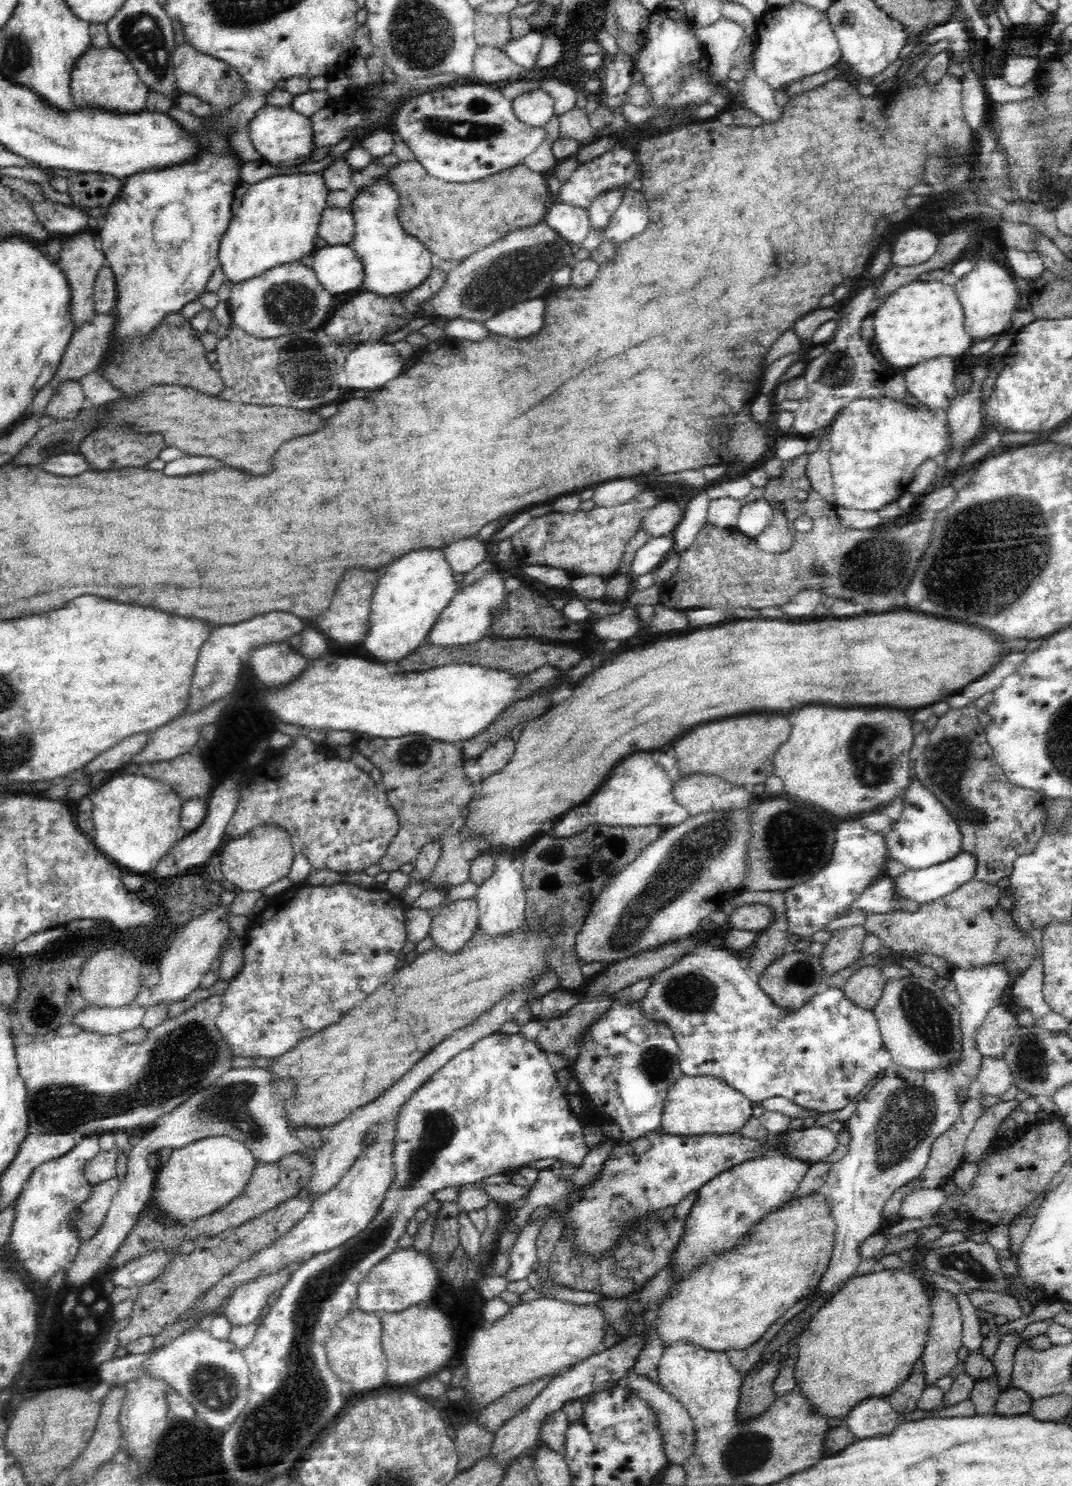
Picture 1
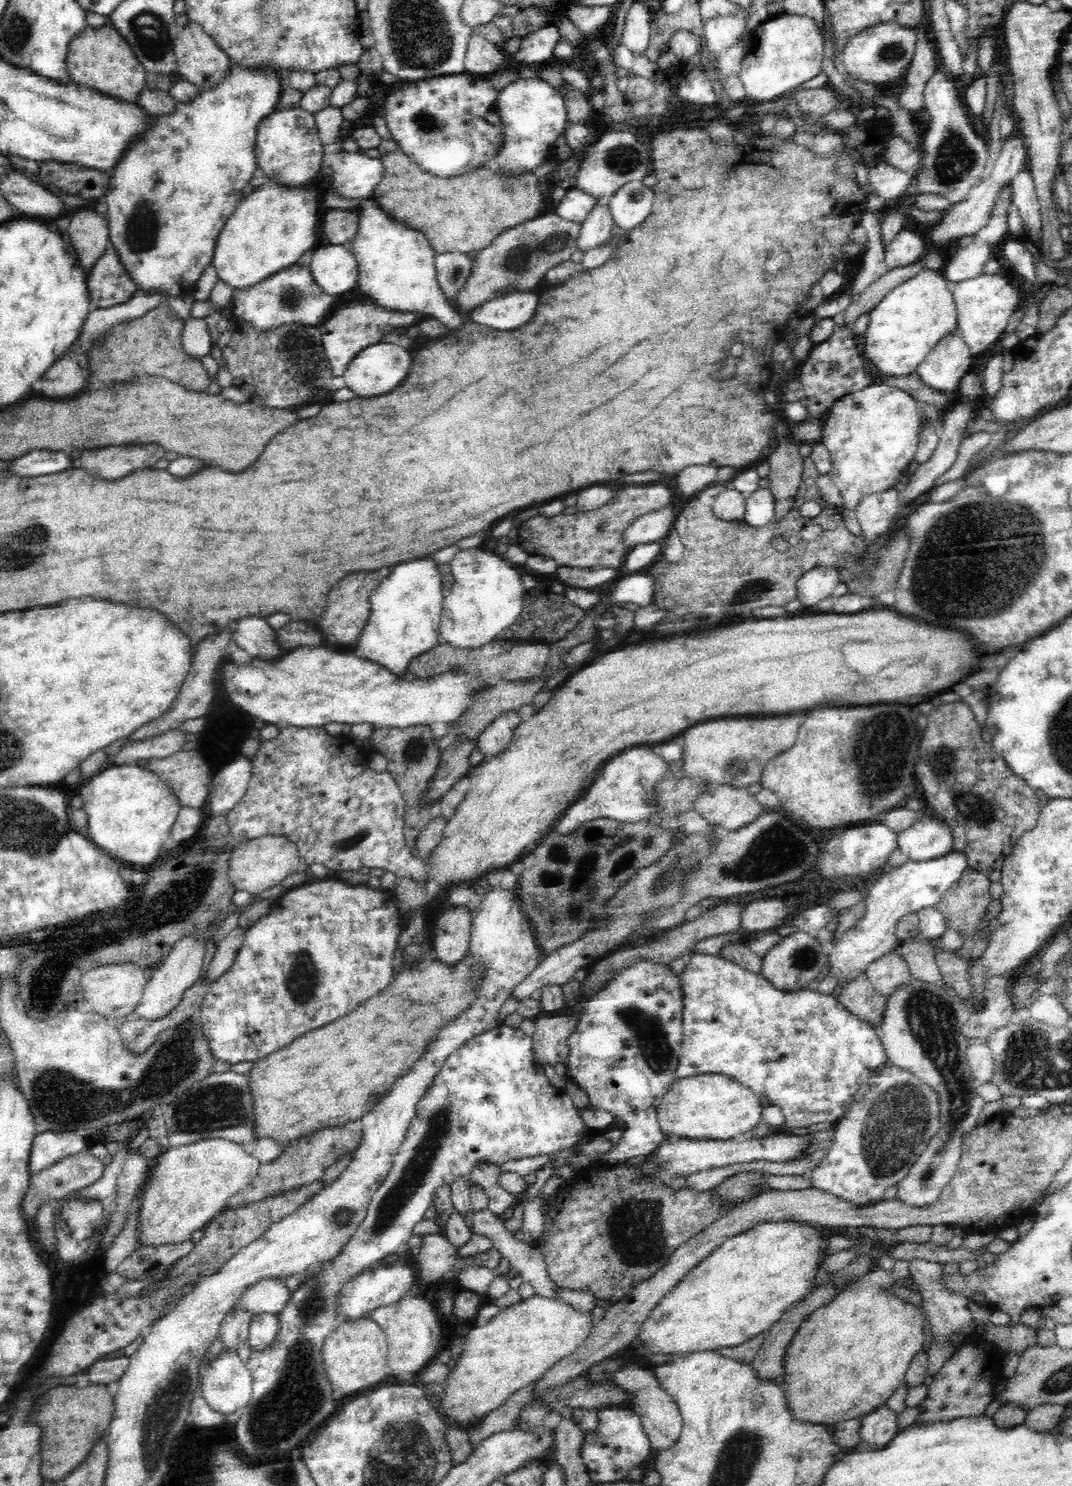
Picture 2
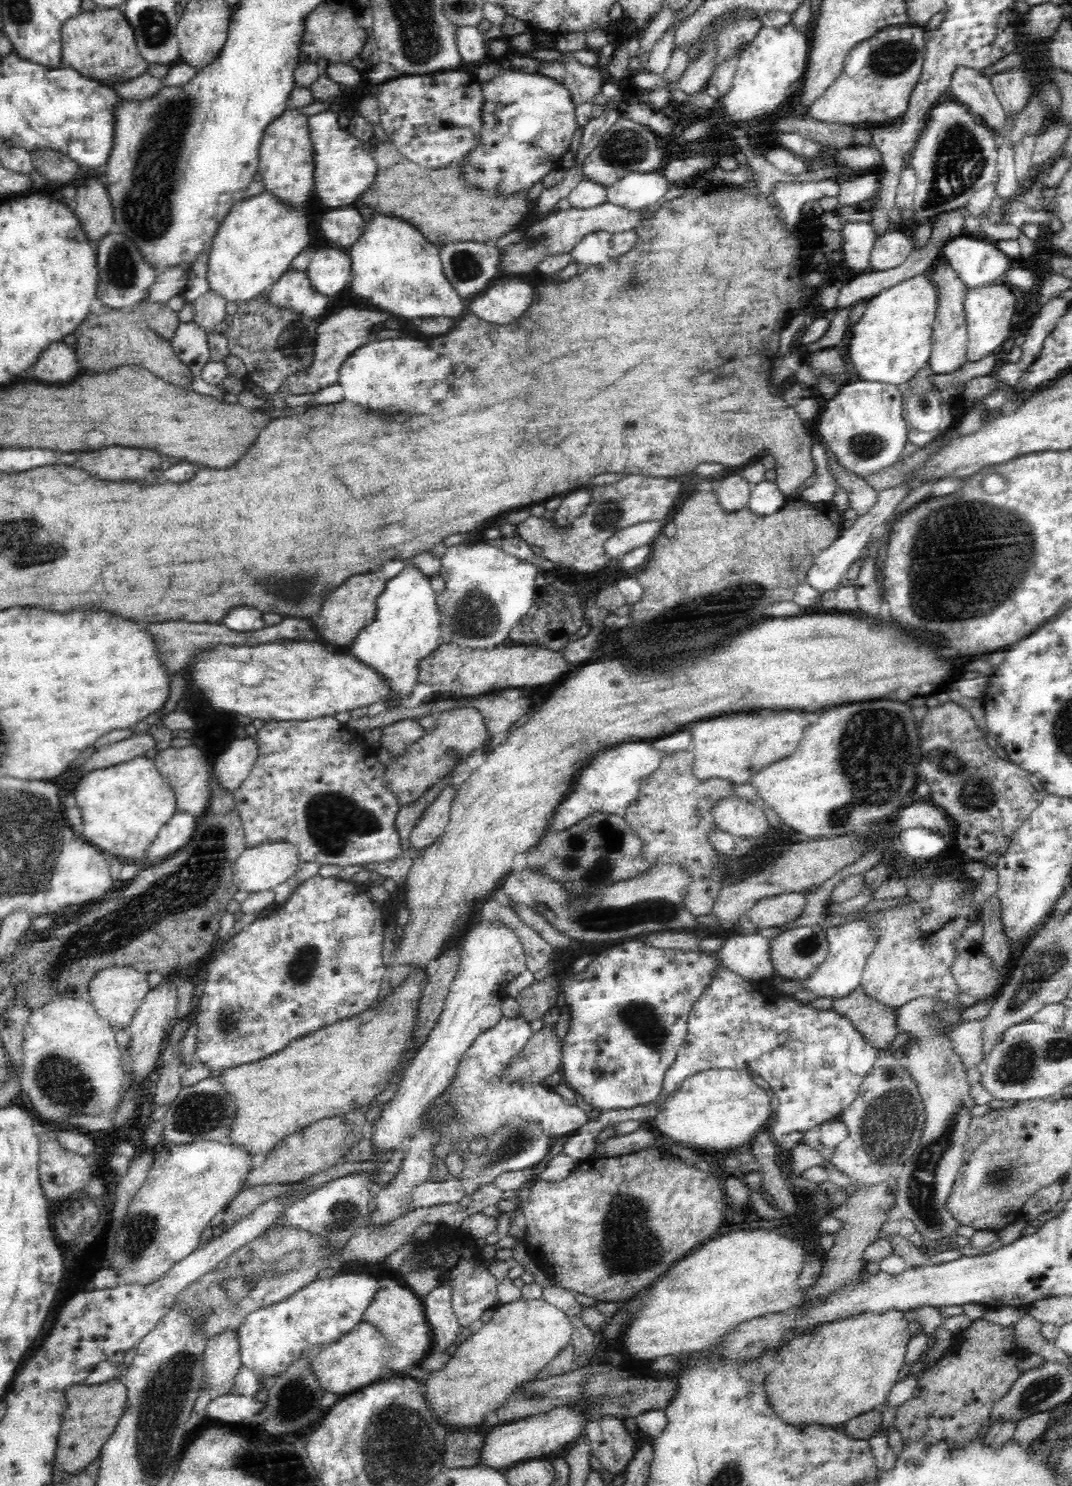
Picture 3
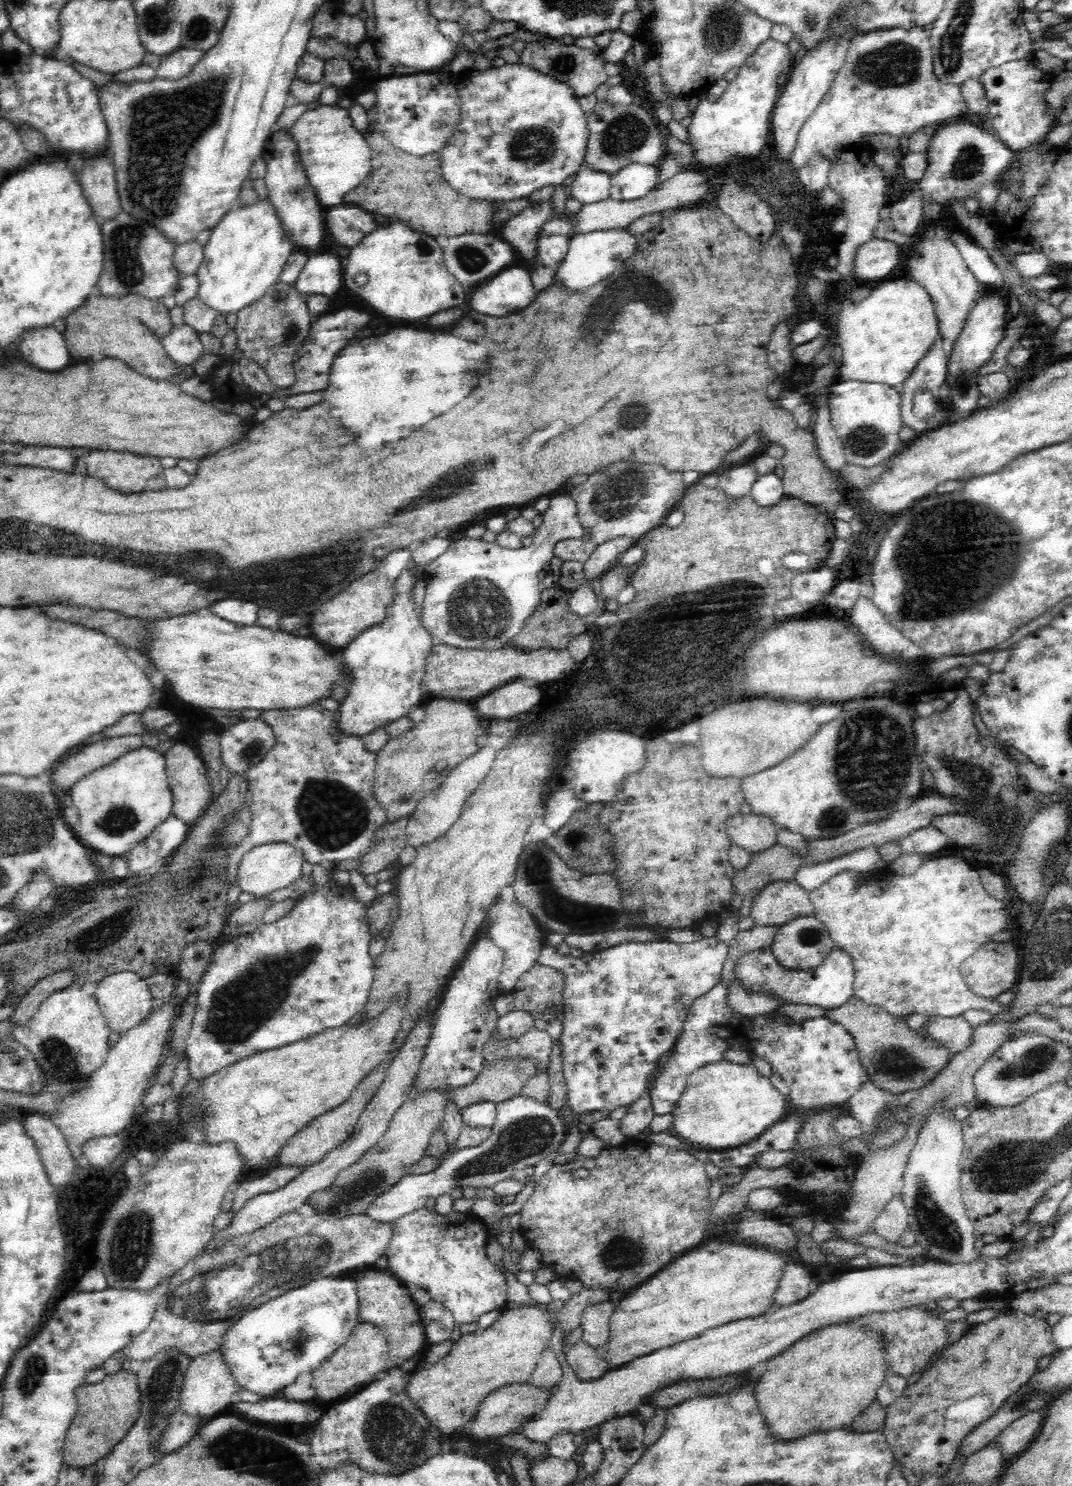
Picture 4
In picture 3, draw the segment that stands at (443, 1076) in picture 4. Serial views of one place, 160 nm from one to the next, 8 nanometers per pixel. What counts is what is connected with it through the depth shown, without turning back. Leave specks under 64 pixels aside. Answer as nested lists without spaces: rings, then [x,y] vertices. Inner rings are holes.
[[[485,922],[472,925],[461,942],[456,976],[445,998],[445,1006],[436,1026],[420,1045],[418,1054],[405,1068],[394,1096],[382,1105],[379,1117],[371,1126],[375,1164],[386,1162],[386,1152],[404,1145],[405,1137],[415,1130],[427,1107],[454,1083],[458,1066],[471,1050],[476,1038],[503,1018],[500,1002],[507,995],[508,985],[527,969],[524,945],[516,933],[504,923]]]

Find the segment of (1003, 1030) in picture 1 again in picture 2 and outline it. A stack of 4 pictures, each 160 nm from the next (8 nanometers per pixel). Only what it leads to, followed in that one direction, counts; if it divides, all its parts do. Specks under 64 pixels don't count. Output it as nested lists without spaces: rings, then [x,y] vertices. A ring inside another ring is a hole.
[[[994,974],[986,978],[987,984],[985,985],[985,1004],[982,1010],[972,1013],[970,1019],[965,1023],[962,1029],[962,1035],[965,1037],[983,1037],[983,1040],[988,1041],[988,1036],[992,1035],[1000,1028],[1012,1023],[1014,1016],[1011,1000],[1008,995],[1008,979],[1010,976],[1005,974]]]

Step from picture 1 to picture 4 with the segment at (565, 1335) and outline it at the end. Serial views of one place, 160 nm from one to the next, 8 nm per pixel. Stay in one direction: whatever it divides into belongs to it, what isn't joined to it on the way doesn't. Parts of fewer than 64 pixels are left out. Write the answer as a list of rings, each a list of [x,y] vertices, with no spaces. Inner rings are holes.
[[[531,1306],[530,1308],[502,1310],[502,1316],[484,1332],[476,1332],[470,1335],[462,1335],[451,1348],[451,1351],[442,1360],[434,1364],[424,1364],[422,1370],[416,1370],[414,1374],[408,1374],[408,1386],[406,1394],[412,1398],[409,1402],[420,1406],[421,1414],[430,1418],[430,1424],[436,1428],[439,1434],[452,1434],[468,1422],[469,1418],[476,1412],[477,1405],[481,1398],[488,1396],[497,1388],[514,1383],[526,1383],[532,1370],[536,1368],[538,1354],[544,1352],[546,1344],[549,1344],[554,1324],[550,1317],[550,1310],[541,1307]]]

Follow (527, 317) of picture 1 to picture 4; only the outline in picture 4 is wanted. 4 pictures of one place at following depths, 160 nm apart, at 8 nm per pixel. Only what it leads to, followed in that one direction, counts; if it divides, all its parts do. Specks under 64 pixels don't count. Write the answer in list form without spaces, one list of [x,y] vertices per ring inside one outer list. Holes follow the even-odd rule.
[[[508,266],[478,285],[470,296],[470,306],[480,314],[506,316],[527,308],[536,295],[530,271]]]

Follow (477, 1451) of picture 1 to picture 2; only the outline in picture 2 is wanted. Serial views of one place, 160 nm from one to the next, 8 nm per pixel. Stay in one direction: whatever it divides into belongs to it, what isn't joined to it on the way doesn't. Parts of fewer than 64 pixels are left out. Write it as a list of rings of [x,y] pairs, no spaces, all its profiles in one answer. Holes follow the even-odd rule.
[[[528,1384],[518,1392],[514,1392],[496,1410],[484,1415],[478,1424],[471,1427],[468,1432],[470,1442],[475,1447],[480,1444],[481,1440],[492,1436],[493,1433],[500,1432],[502,1429],[515,1428],[520,1410],[526,1404],[530,1404],[533,1398],[533,1384]]]

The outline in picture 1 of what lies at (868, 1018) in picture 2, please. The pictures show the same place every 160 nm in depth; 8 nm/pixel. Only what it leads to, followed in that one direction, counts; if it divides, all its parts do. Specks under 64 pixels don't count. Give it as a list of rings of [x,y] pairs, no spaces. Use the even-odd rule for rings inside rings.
[[[862,965],[847,978],[842,990],[862,1011],[873,1012],[883,996],[887,981],[880,965]]]

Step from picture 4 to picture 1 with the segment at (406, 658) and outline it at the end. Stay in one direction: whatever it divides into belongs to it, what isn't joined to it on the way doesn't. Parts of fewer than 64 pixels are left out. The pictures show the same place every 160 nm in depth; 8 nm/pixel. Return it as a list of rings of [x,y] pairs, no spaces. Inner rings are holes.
[[[443,549],[410,552],[394,560],[377,584],[370,606],[370,632],[361,644],[376,658],[400,660],[427,643],[431,628],[456,592],[452,568]]]

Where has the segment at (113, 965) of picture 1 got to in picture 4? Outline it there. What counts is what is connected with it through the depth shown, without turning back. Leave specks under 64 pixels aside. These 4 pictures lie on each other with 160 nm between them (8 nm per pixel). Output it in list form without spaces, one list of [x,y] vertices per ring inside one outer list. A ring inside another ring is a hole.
[[[122,971],[105,976],[98,981],[98,989],[94,996],[108,1027],[120,1035],[127,1033],[131,1028],[139,1027],[144,1020],[150,1019],[152,1012],[155,1011],[153,1008],[154,999],[146,979],[135,972]]]

